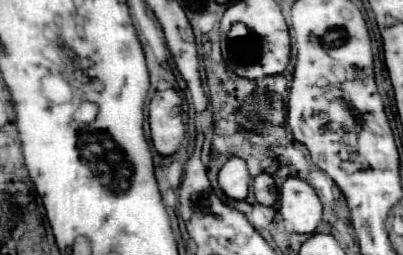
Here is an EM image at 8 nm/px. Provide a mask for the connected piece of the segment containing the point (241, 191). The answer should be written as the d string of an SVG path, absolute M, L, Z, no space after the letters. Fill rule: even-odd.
M231 156L219 170L219 188L233 200L245 200L249 192L249 174L245 160Z

